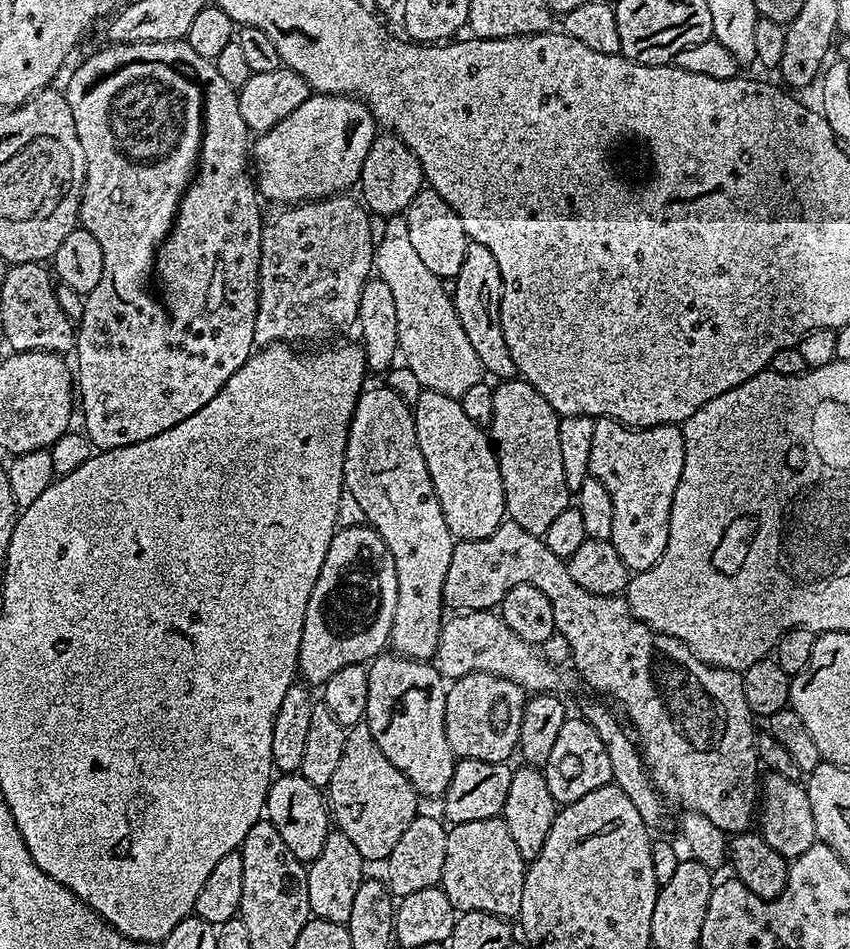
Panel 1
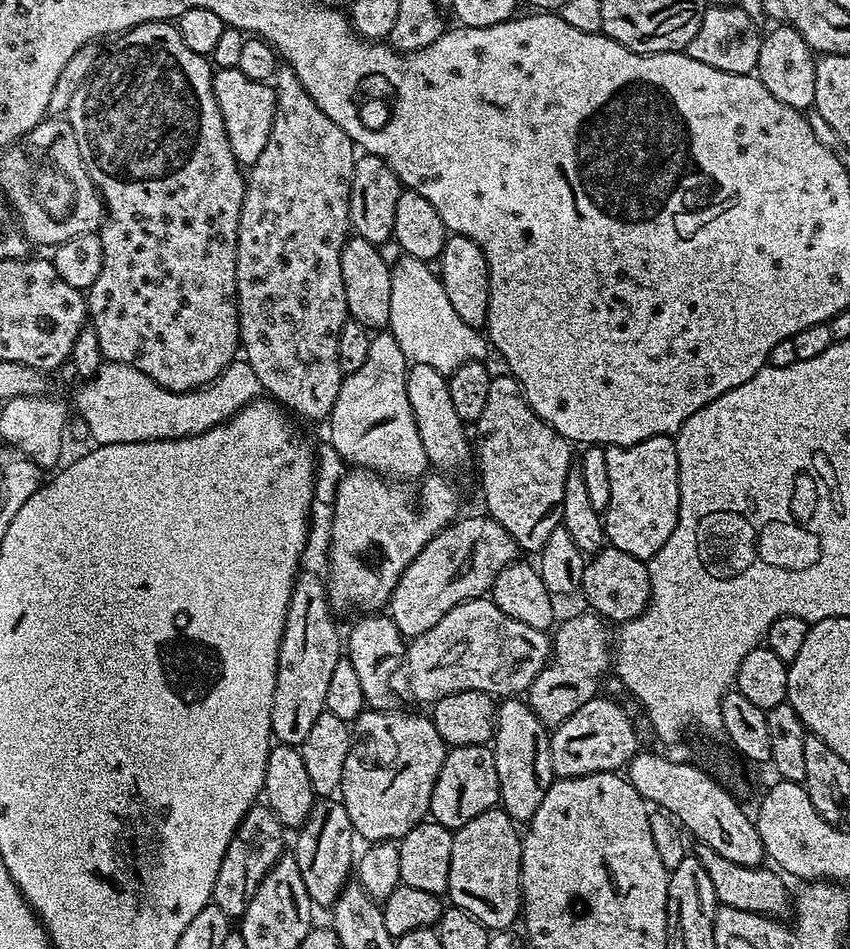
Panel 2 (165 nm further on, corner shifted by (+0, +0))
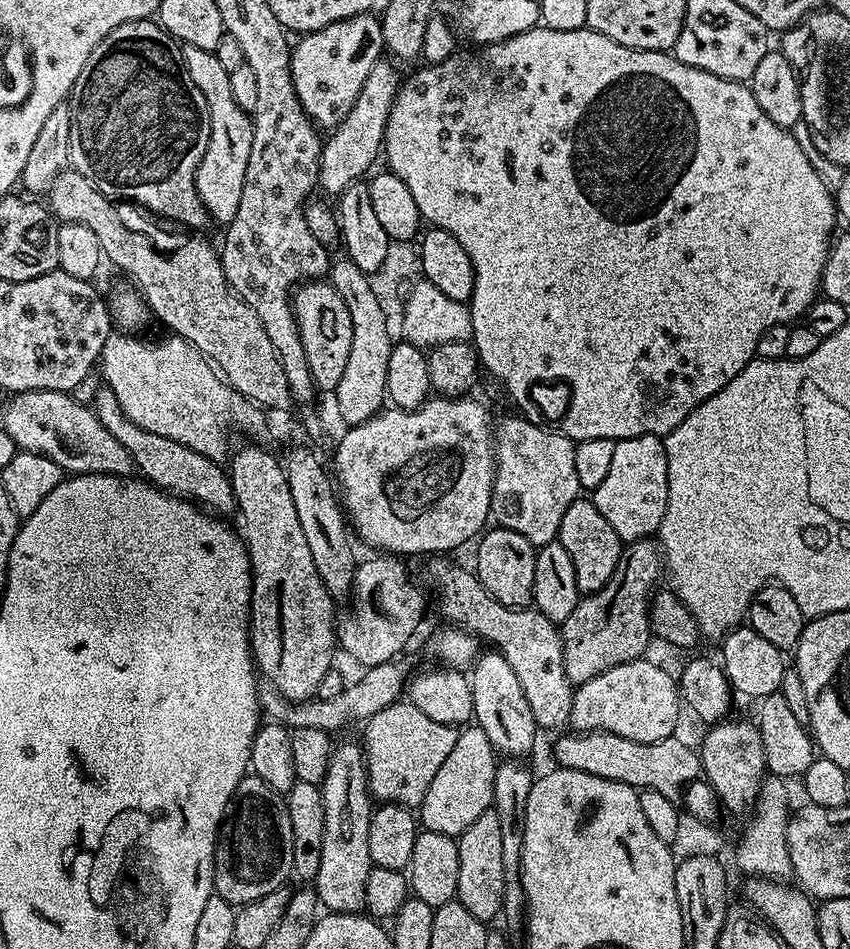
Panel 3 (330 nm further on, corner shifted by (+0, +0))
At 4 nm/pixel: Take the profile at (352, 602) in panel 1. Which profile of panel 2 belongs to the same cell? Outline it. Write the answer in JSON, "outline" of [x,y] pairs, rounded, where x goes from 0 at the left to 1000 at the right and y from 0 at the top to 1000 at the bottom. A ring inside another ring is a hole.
{"outline":[[[414,493],[406,496],[398,512],[391,544],[391,574],[386,577],[386,636],[392,646],[419,645],[418,647],[442,647],[455,638],[461,629],[464,617],[471,612],[471,606],[492,588],[492,584],[509,569],[526,552],[538,547],[541,535],[541,523],[522,499],[504,499],[488,512],[480,508],[467,508],[447,502],[433,493]]]}

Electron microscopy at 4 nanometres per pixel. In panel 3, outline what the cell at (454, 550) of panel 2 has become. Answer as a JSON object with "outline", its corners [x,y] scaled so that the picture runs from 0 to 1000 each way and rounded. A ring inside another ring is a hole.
{"outline":[[[442,584],[439,590],[425,589],[419,596],[412,631],[414,642],[399,650],[395,672],[402,687],[415,691],[428,704],[462,699],[479,681],[499,649],[499,632],[494,624],[475,611],[480,603],[461,584]]]}

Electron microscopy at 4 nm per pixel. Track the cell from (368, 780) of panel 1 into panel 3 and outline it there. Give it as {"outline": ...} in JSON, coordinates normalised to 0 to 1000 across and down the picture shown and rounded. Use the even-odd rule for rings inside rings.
{"outline":[[[467,740],[445,748],[427,764],[428,806],[433,808],[433,832],[444,844],[493,852],[511,816],[525,803],[539,770],[533,764],[511,761],[482,740]]]}

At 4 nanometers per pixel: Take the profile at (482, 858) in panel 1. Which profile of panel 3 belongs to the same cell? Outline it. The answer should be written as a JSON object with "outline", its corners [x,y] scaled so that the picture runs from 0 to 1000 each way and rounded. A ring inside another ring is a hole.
{"outline":[[[573,851],[553,870],[539,882],[539,938],[536,947],[558,967],[578,972],[582,965],[589,964],[593,956],[593,918],[591,917],[591,874],[586,870],[586,858],[582,851]]]}

